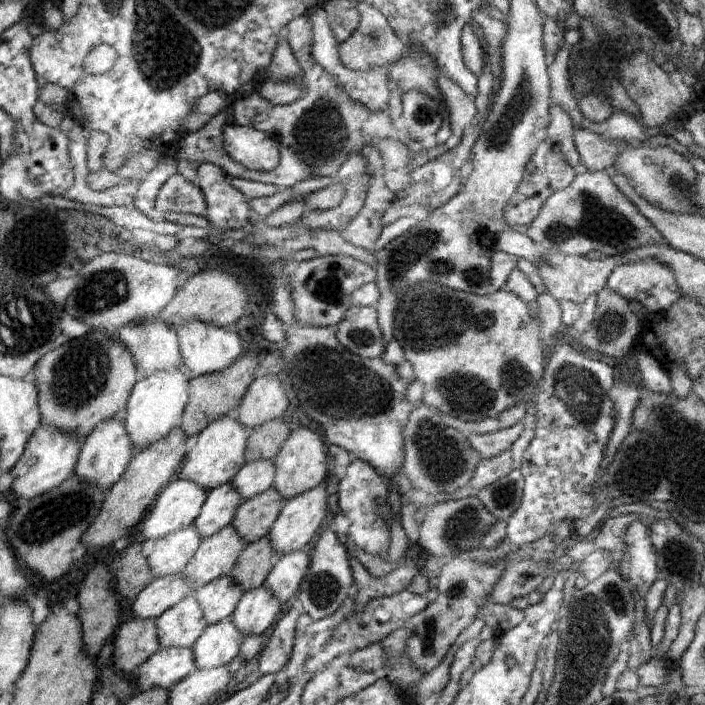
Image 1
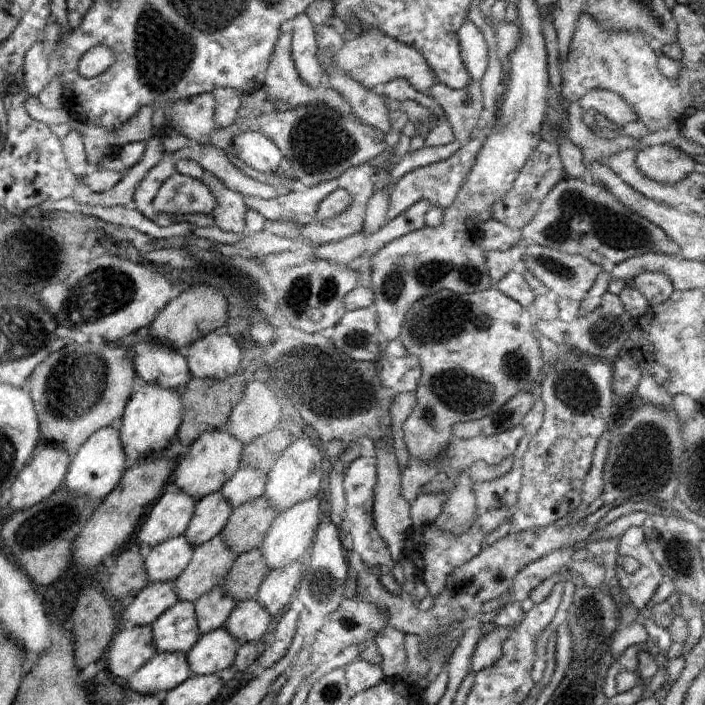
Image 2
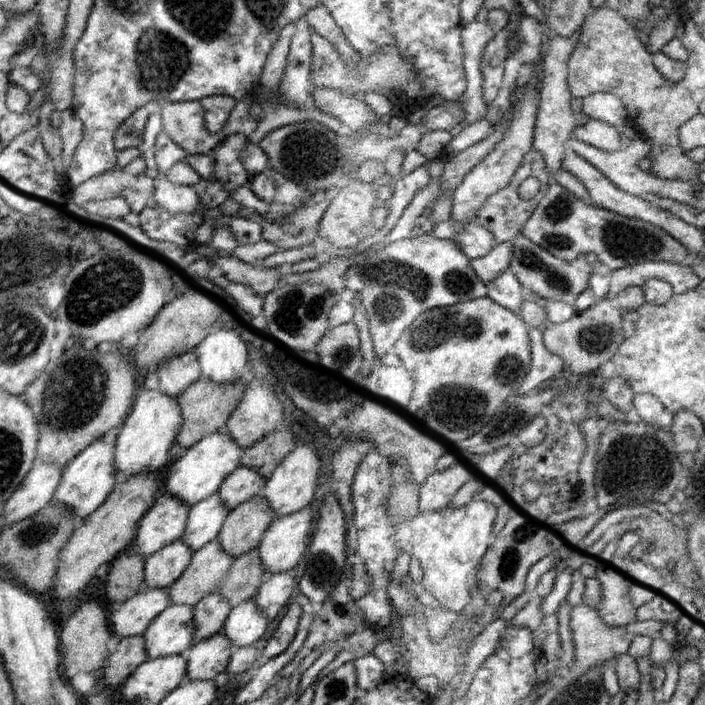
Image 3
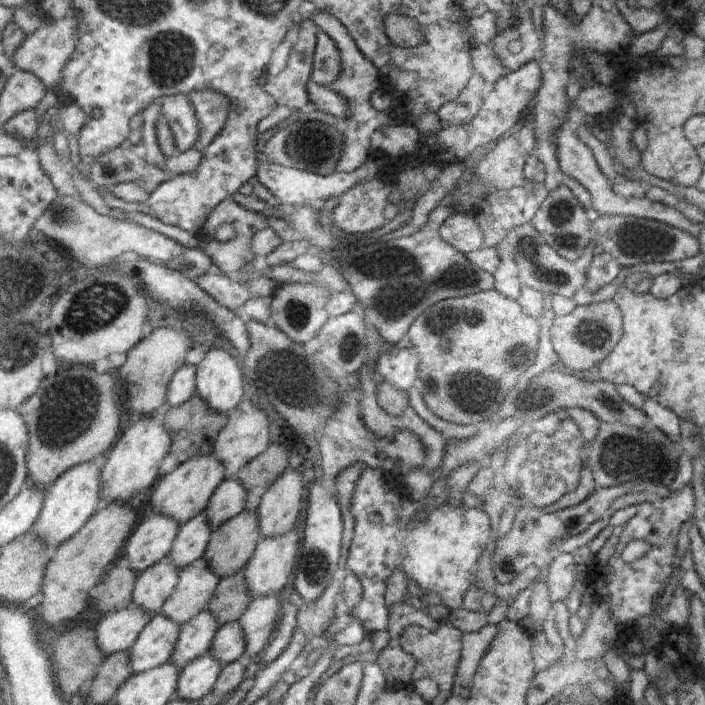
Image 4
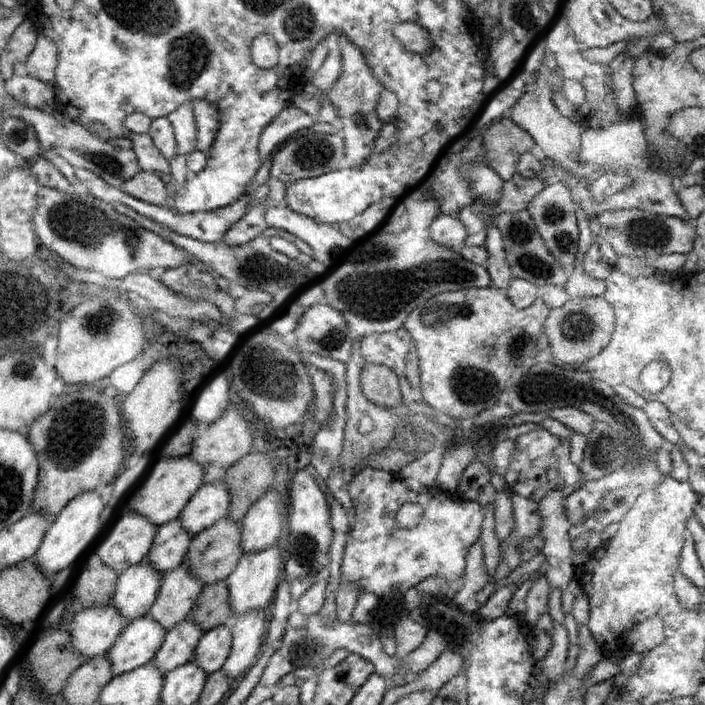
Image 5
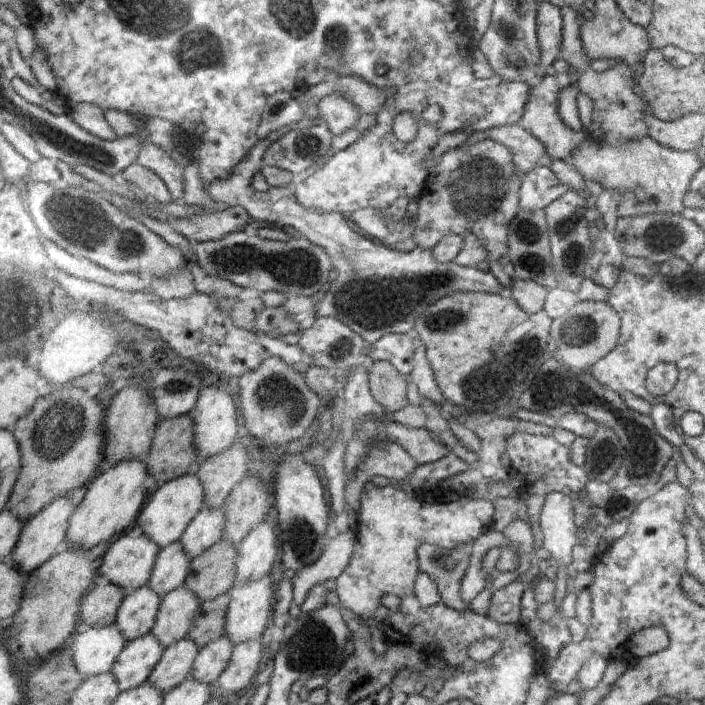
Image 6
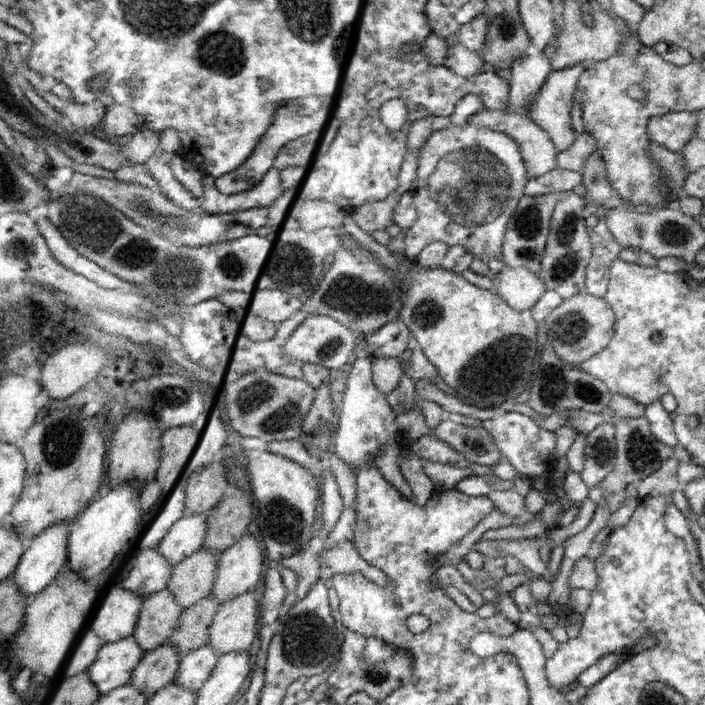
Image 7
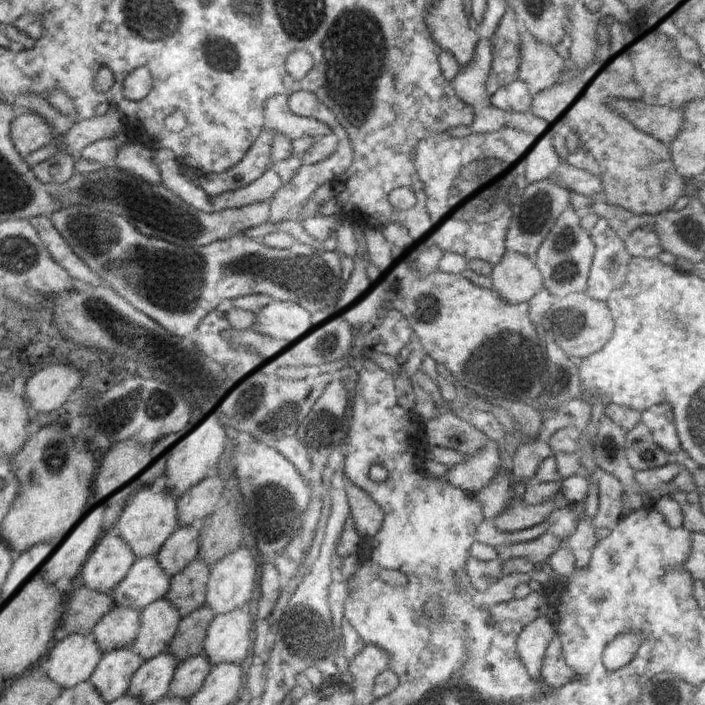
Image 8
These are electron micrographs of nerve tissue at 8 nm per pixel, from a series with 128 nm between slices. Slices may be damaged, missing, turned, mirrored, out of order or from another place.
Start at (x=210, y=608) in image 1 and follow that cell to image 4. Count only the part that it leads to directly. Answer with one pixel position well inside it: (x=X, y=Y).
(x=196, y=638)

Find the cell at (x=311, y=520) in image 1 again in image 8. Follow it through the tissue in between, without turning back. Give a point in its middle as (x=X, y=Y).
(x=229, y=640)

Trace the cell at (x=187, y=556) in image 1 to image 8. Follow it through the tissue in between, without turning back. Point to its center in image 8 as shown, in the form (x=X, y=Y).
(x=118, y=631)

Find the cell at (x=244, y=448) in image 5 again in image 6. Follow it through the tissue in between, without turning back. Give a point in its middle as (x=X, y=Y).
(x=219, y=475)

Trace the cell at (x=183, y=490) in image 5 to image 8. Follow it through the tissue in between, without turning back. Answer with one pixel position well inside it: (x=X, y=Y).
(x=148, y=522)

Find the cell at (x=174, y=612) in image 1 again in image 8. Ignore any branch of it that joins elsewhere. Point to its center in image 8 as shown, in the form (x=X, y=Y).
(x=117, y=668)

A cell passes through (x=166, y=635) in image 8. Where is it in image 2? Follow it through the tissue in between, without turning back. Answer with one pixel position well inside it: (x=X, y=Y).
(x=212, y=561)

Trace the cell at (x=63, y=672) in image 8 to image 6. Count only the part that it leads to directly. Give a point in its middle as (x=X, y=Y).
(x=96, y=649)

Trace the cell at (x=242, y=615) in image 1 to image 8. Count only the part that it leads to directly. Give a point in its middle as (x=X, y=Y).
(x=190, y=676)

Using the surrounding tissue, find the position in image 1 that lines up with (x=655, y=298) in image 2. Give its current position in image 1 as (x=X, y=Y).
(x=655, y=298)

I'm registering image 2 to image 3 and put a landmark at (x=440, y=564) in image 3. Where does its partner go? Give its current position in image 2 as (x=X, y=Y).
(x=436, y=571)

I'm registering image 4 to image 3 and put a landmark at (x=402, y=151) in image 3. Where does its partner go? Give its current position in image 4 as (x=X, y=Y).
(x=405, y=146)

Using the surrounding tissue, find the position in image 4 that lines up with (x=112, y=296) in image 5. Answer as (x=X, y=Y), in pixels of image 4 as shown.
(x=104, y=289)

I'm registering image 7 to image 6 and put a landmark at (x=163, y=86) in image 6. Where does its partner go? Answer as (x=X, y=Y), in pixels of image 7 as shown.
(x=169, y=89)

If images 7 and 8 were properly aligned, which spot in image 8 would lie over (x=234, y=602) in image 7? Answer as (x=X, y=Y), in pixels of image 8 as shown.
(x=236, y=600)

